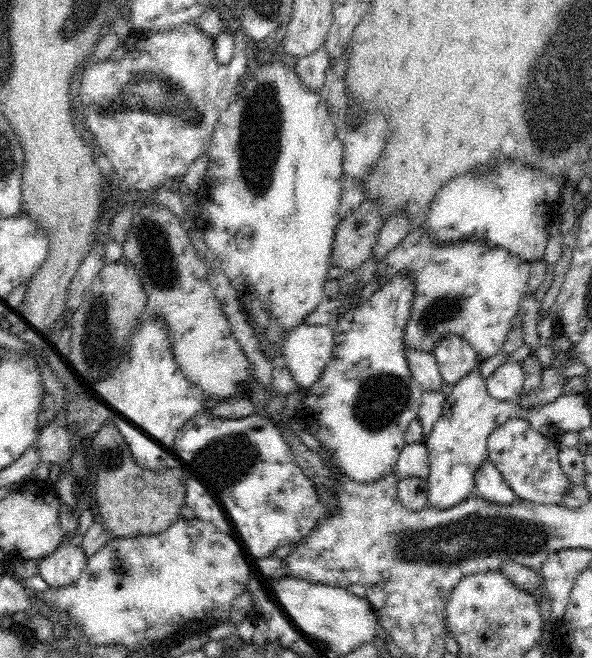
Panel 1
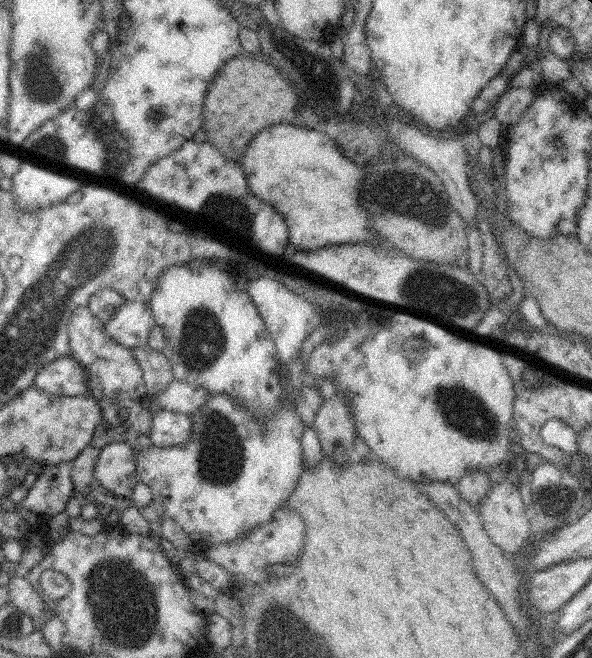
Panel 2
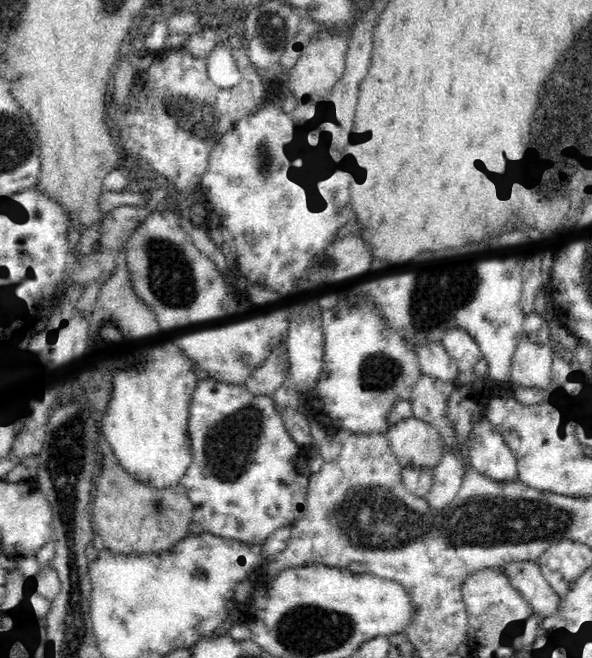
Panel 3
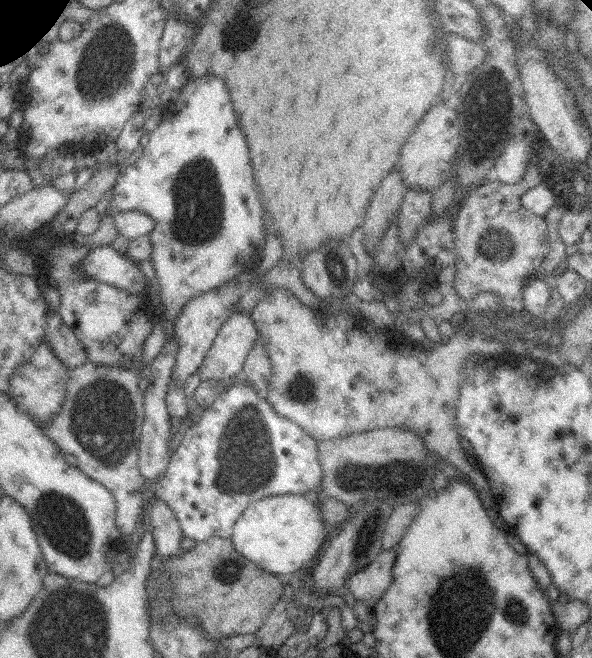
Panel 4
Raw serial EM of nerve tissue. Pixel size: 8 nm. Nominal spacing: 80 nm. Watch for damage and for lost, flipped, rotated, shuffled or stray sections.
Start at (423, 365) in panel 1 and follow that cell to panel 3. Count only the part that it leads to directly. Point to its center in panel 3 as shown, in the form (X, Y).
(434, 360)

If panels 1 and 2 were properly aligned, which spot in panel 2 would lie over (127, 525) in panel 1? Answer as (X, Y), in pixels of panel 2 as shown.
(241, 77)

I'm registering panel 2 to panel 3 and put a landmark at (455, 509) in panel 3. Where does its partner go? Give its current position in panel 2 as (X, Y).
(54, 316)

